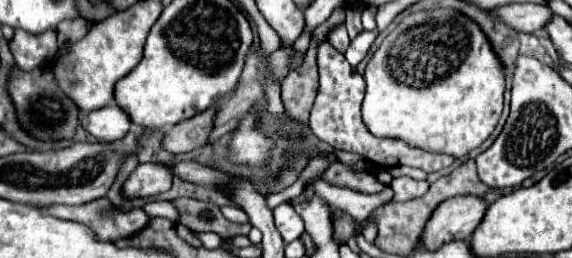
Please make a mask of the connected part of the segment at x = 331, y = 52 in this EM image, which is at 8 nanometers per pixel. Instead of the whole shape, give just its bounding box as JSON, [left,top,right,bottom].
[310,40,456,172]

